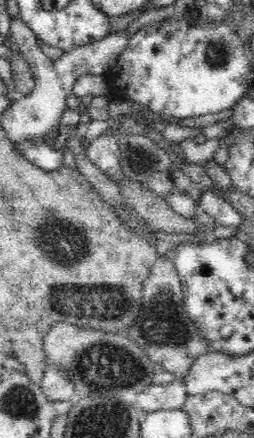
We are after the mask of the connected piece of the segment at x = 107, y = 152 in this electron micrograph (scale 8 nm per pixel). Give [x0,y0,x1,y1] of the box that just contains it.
[86,133,125,179]

